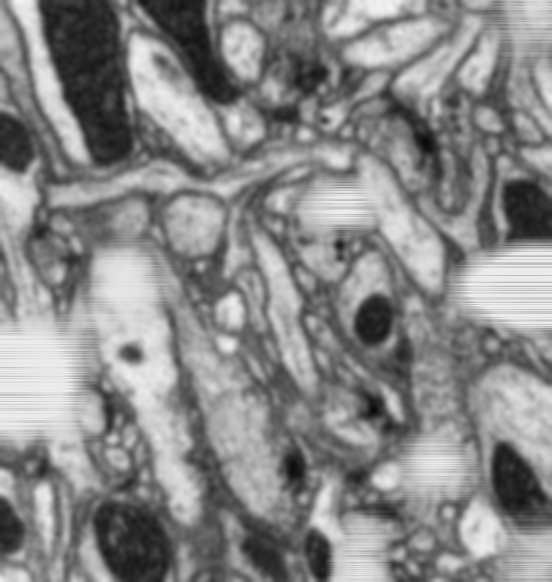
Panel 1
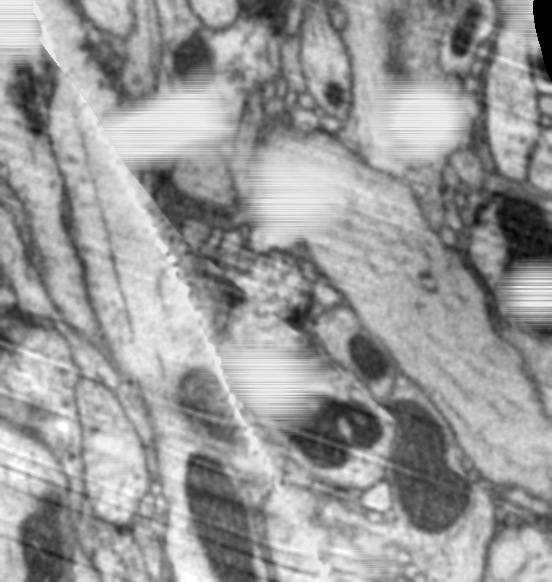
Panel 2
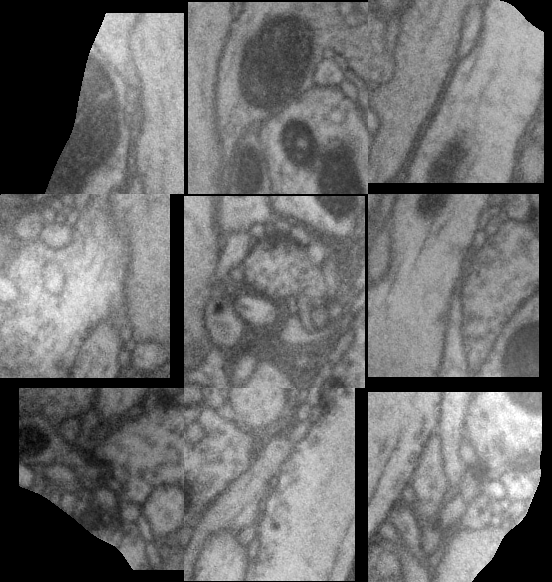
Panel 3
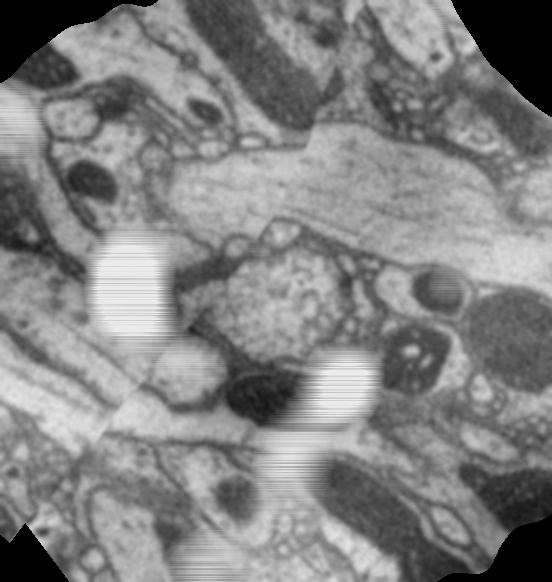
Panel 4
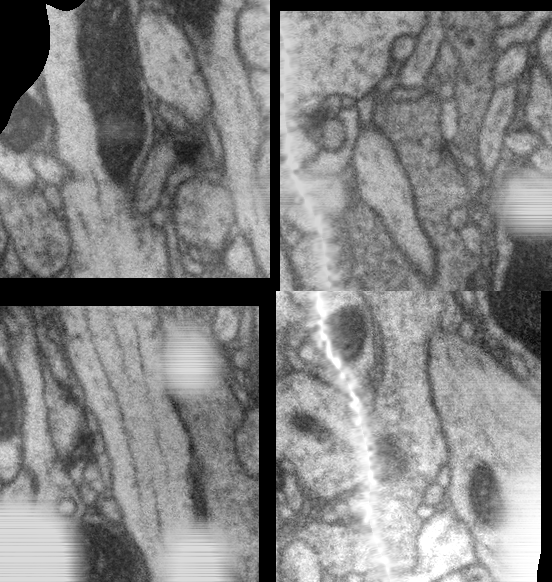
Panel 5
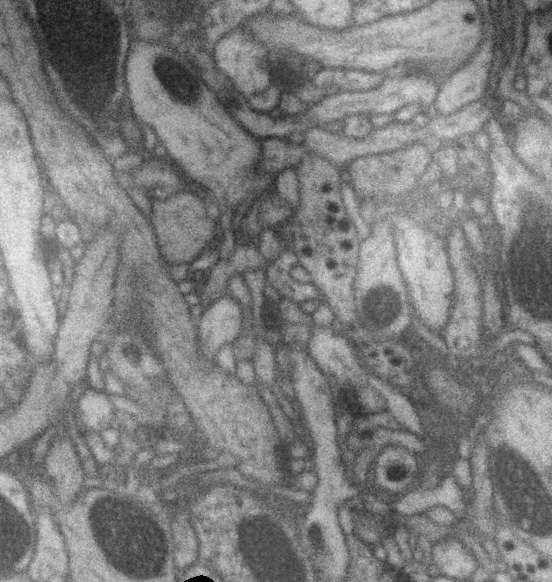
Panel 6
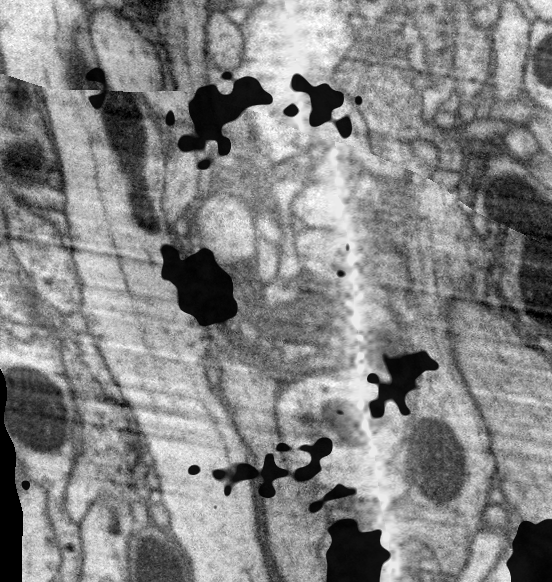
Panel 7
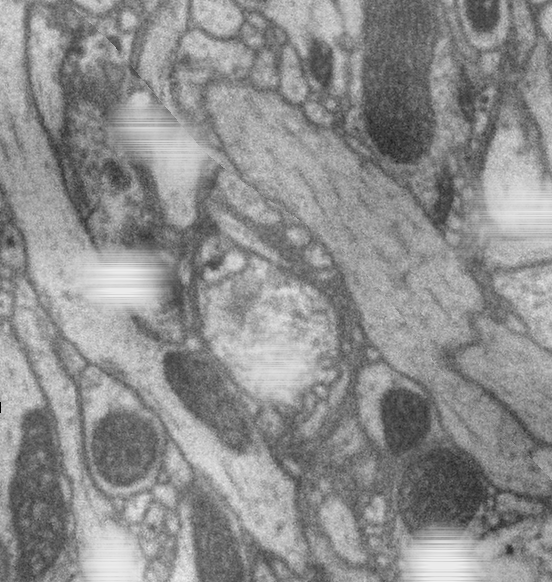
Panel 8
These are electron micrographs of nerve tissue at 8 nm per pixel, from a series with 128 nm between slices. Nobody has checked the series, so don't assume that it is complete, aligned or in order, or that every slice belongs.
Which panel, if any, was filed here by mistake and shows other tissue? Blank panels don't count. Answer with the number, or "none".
none

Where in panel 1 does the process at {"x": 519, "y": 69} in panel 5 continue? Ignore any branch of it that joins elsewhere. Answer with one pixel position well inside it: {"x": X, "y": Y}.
{"x": 473, "y": 75}

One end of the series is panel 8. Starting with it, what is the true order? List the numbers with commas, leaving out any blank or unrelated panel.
8, 4, 2, 3, 7, 5, 1, 6

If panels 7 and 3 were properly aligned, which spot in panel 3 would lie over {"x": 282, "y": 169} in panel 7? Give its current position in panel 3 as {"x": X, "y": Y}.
{"x": 188, "y": 405}

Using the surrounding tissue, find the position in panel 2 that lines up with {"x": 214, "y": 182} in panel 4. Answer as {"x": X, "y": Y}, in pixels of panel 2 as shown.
{"x": 289, "y": 139}

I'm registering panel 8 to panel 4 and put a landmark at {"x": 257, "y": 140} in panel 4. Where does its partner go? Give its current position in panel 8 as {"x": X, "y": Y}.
{"x": 353, "y": 142}

